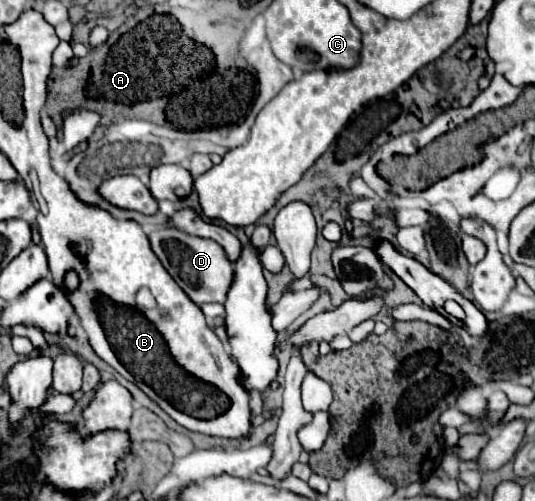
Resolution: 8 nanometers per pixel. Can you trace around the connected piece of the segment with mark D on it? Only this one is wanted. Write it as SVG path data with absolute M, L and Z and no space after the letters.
M159 227L149 233L151 249L167 269L167 273L177 281L177 285L189 295L197 305L201 303L223 303L227 289L233 281L233 263L225 257L221 245L211 239L201 239L187 235L183 231L175 231L175 227Z

